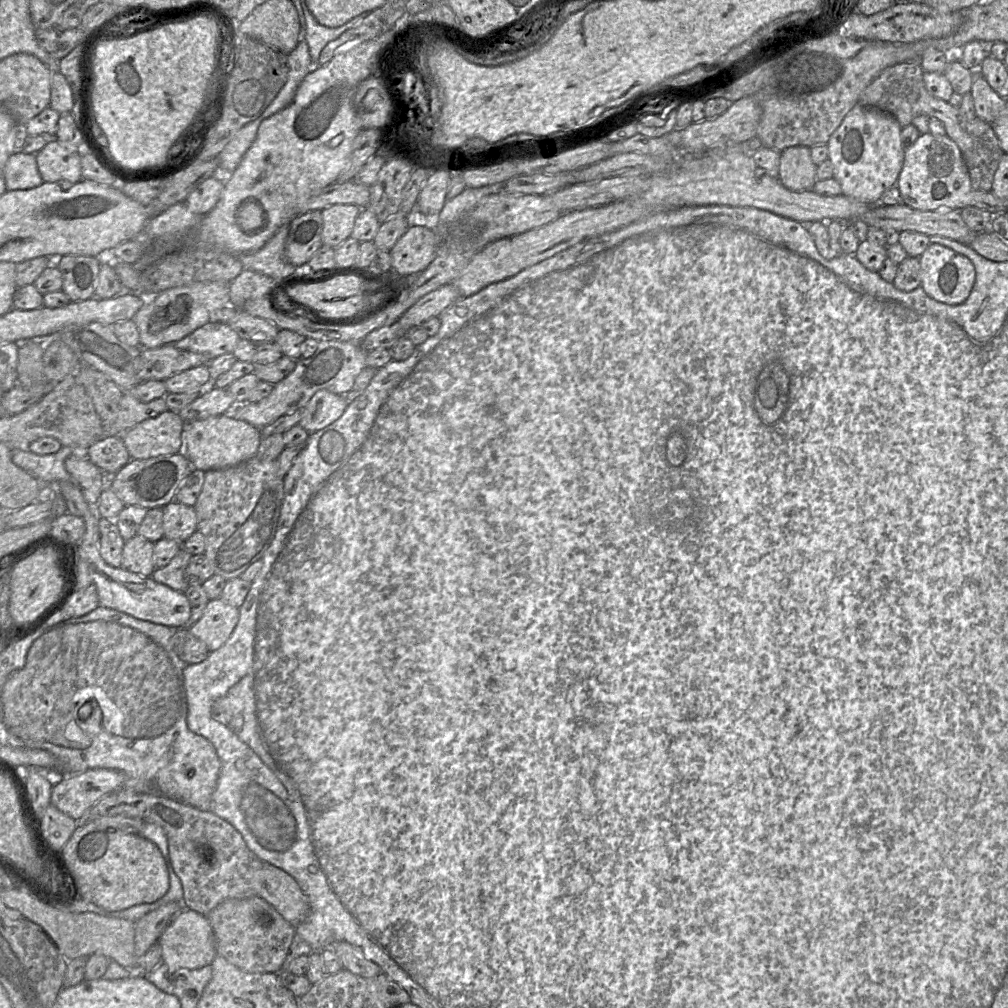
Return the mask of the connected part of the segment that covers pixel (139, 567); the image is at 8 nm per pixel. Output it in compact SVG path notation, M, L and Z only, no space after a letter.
M135 535L124 543L122 567L142 576L151 576L156 568L153 549L154 543L152 541Z

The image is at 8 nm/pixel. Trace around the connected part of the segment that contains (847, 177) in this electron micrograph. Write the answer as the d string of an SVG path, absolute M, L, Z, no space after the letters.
M857 103L832 133L827 143L834 176L842 188L842 195L867 204L880 204L883 193L897 186L904 162L904 147L897 119L889 112L864 107Z

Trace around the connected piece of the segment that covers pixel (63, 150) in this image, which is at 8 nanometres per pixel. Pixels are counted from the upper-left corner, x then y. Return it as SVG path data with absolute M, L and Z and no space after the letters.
M50 138L35 156L44 182L75 184L83 179L79 152L71 151L55 138Z

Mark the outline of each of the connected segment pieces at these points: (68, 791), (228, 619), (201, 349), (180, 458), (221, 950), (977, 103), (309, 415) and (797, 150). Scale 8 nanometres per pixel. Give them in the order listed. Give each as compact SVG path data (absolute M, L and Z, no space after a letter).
M90 769L67 775L52 788L50 804L77 821L104 796L124 788L126 775L111 769Z
M221 598L208 601L199 620L189 631L203 641L210 652L220 648L230 637L239 620L239 609Z
M208 322L173 344L178 349L203 354L212 360L233 353L239 335L227 324Z
M184 450L183 452L144 460L131 459L116 474L108 478L108 486L125 505L135 505L146 509L164 508L174 501L178 488L192 469Z
M259 896L226 900L206 918L214 932L217 955L248 973L279 972L295 937L295 927Z
M977 71L974 74L970 93L976 116L990 124L1000 115L1007 103L1007 99L999 96Z
M328 390L317 391L302 409L299 424L313 434L338 420L348 406L345 395L338 395Z
M794 146L781 152L779 181L794 192L811 191L817 181L817 165L811 159L811 149L805 146Z

